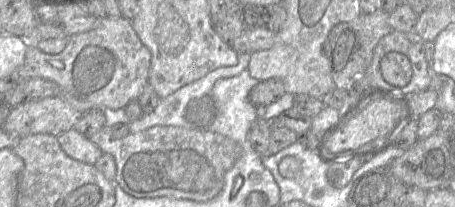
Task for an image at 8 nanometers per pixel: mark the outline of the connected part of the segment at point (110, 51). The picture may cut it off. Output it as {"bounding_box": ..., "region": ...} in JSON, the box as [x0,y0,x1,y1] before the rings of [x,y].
{"bounding_box":[16,16,151,109],"region":[[[106,16],[98,18],[95,27],[89,31],[68,37],[65,49],[59,54],[41,52],[35,44],[29,44],[23,64],[16,70],[20,79],[44,78],[57,83],[62,91],[75,98],[92,103],[95,107],[119,109],[133,99],[137,99],[149,83],[151,53],[141,42],[133,29],[132,21],[123,17]]]}

